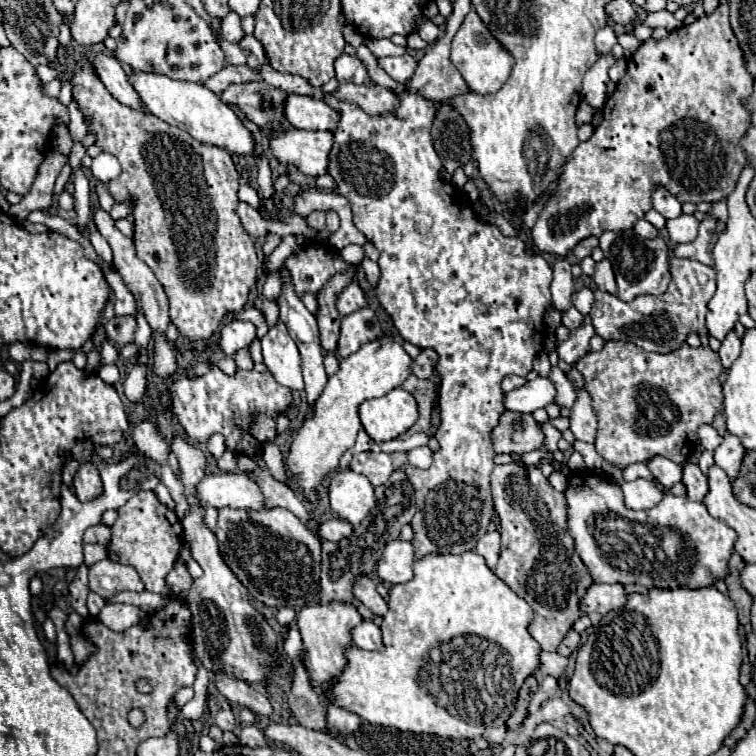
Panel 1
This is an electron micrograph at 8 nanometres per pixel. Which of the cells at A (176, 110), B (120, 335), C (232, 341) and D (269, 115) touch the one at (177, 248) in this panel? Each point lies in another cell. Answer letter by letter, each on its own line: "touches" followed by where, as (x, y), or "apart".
A: touches (188, 132)
B: apart
C: touches (220, 326)
D: apart

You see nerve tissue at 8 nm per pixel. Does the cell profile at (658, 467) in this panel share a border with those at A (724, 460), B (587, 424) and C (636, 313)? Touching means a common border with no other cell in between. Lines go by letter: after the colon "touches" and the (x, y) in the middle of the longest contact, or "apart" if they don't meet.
A: apart
B: apart
C: apart

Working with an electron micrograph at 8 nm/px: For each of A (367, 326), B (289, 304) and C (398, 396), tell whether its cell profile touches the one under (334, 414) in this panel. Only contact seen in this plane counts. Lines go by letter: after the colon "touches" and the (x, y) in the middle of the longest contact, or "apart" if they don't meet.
A: touches (361, 346)
B: touches (321, 391)
C: touches (369, 399)

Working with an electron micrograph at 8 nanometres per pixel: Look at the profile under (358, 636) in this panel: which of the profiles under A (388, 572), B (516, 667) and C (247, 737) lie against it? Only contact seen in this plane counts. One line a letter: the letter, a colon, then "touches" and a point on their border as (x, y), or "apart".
A: apart
B: touches (369, 649)
C: apart

